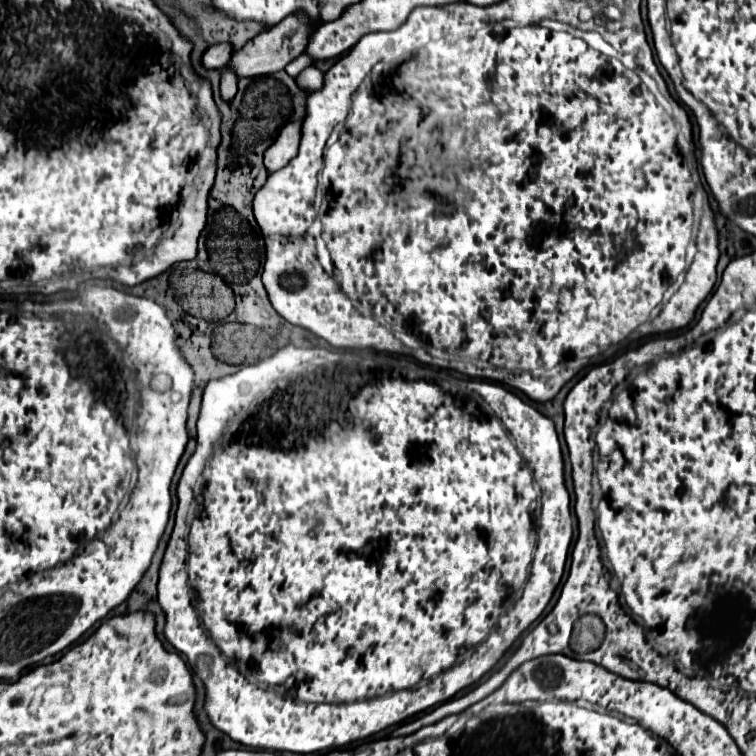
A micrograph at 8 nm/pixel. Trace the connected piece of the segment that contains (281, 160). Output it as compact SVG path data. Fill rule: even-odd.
M302 120L290 122L282 128L278 138L264 152L264 166L268 172L280 170L298 154L300 136L302 136Z

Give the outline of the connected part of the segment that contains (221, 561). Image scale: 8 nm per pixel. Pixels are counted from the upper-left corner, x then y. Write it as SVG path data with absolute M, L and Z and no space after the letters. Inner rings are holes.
M288 344L274 350L270 356L264 356L256 364L242 366L240 372L212 380L206 386L196 425L196 449L176 488L176 524L160 566L158 600L166 612L164 634L168 642L186 656L194 674L202 678L206 686L208 716L212 724L226 732L234 742L260 750L288 750L298 754L332 750L354 740L368 738L448 702L454 694L476 684L498 664L520 634L540 618L560 584L574 530L570 494L564 486L564 460L554 422L501 384L472 378L466 382L454 378L450 372L442 374L438 368L426 368L426 372L430 372L430 376L422 376L418 362L408 356L382 354L376 350L328 352L324 348L296 348ZM226 410L234 410L234 414L222 426ZM506 430L514 440L506 436ZM200 472L202 512L198 512L200 502L196 502L194 496L198 492L196 480ZM460 652L470 654L458 658Z

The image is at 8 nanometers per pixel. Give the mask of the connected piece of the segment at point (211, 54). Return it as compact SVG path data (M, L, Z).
M220 42L220 44L214 44L210 46L204 56L202 56L202 64L206 68L216 68L216 70L222 70L232 58L232 44L228 42Z

